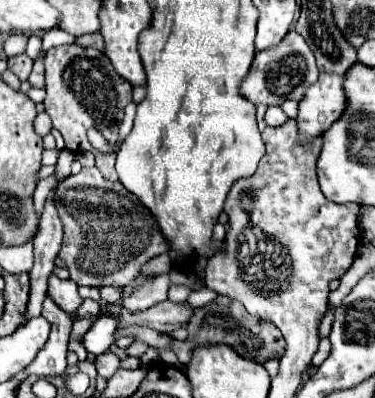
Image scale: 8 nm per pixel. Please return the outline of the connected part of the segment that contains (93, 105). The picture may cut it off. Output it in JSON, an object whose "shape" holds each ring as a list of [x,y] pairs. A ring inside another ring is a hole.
{"shape":[[[78,44],[58,46],[46,54],[46,114],[52,118],[52,126],[64,136],[66,148],[70,152],[90,150],[86,130],[90,126],[98,128],[102,136],[116,144],[118,126],[124,118],[124,108],[132,102],[132,86],[116,74],[108,56],[96,52],[94,48],[82,48]]]}

